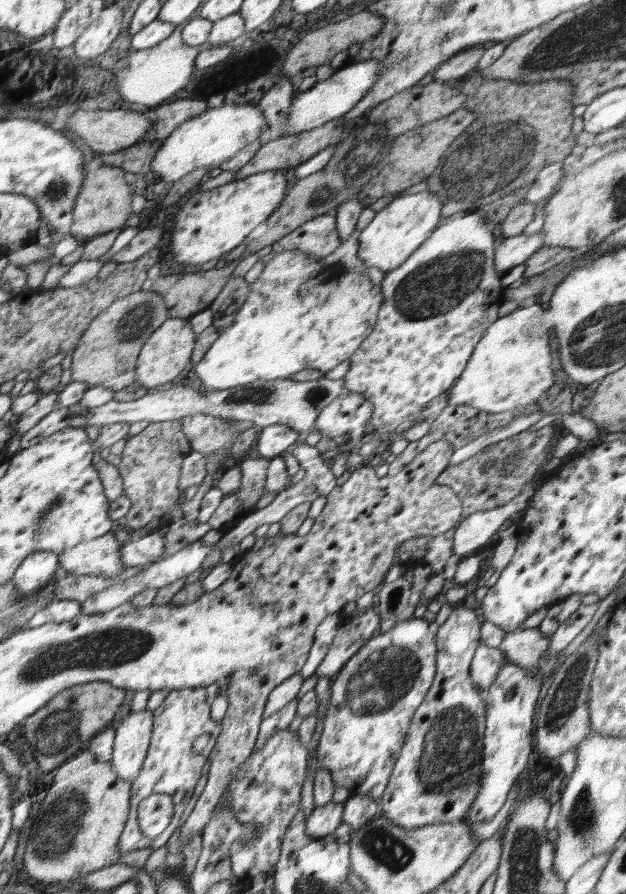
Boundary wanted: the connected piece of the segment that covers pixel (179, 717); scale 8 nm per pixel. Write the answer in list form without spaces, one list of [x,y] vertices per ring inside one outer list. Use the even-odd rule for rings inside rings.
[[[195,686],[170,690],[164,702],[153,712],[150,748],[138,780],[131,783],[128,818],[118,838],[118,849],[121,854],[144,848],[158,850],[165,846],[170,836],[178,830],[182,813],[192,798],[200,777],[205,773],[209,761],[206,754],[195,754],[192,751],[194,741],[206,733],[212,734],[213,740],[216,740],[222,731],[222,722],[214,722],[211,719],[210,705],[206,703],[206,687]],[[152,794],[168,794],[174,803],[174,812],[170,824],[160,835],[150,839],[142,834],[137,823],[137,813],[141,802]]]

